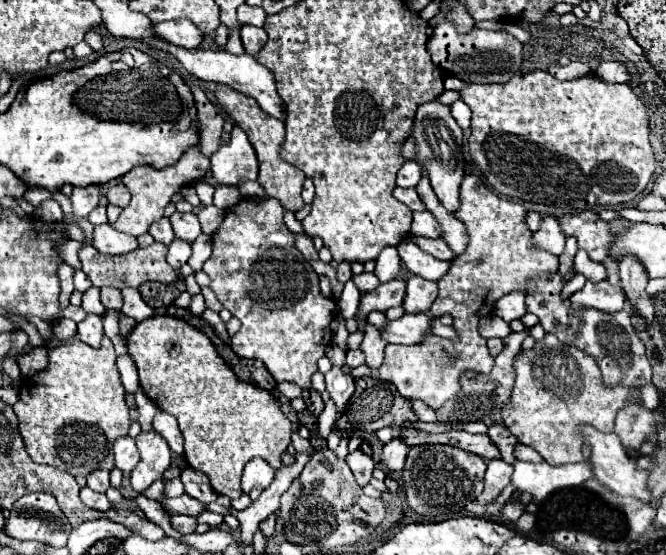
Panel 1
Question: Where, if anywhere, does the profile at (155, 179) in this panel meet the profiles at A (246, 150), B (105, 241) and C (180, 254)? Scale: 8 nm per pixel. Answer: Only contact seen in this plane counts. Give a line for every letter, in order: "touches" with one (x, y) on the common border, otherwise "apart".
A: touches (210, 166)
B: touches (123, 231)
C: apart

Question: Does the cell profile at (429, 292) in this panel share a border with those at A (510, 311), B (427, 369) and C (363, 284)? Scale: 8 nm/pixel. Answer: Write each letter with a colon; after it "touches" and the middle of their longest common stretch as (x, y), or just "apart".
A: apart
B: touches (435, 298)
C: apart

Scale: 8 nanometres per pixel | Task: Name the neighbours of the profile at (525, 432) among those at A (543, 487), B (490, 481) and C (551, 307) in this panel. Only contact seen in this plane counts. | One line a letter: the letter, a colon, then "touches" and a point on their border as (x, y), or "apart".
A: touches (564, 463)
B: apart
C: touches (592, 358)

